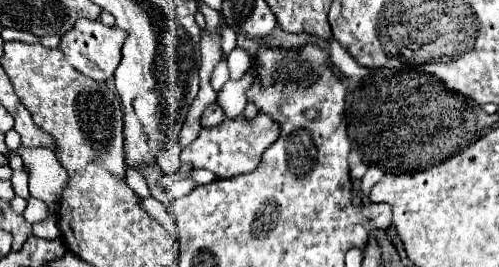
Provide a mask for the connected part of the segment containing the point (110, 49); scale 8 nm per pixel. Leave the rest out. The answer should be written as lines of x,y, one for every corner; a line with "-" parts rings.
77,19
75,25
61,35
59,49
65,53
67,61
81,71
83,75
95,79
95,81
107,81
113,77
119,61
121,61
121,47
127,39
127,33
119,27
107,27
101,21
91,21
91,19

